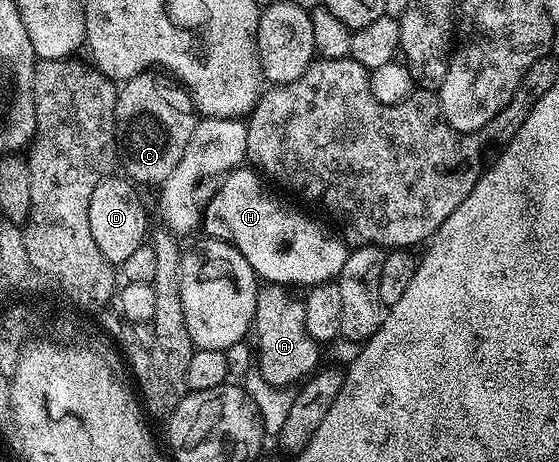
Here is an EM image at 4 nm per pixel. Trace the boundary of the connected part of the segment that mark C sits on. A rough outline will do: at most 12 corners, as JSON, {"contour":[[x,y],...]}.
{"contour":[[159,72],[118,87],[122,173],[158,187],[197,121],[191,95]]}

